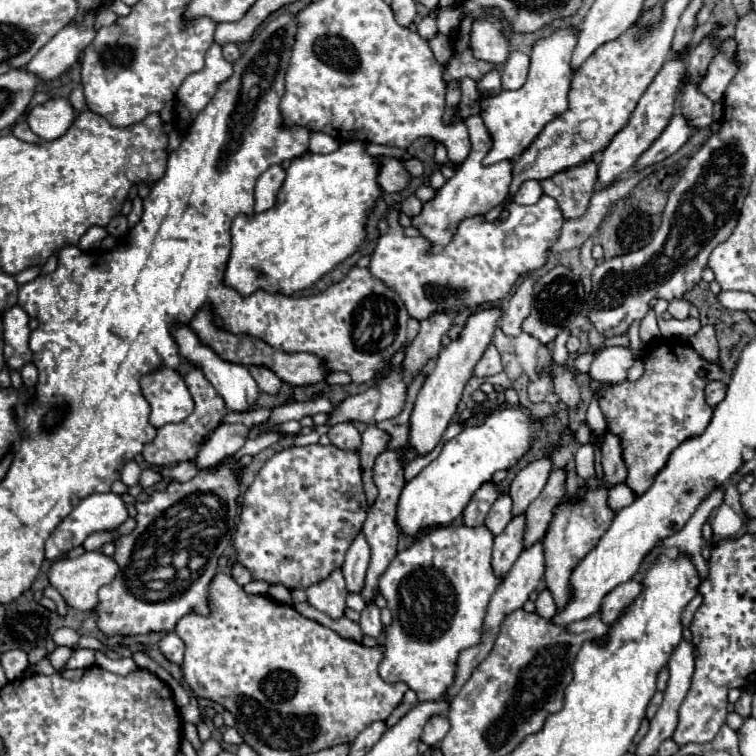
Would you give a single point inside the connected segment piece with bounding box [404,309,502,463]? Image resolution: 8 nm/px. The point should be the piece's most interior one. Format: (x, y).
(437, 401)

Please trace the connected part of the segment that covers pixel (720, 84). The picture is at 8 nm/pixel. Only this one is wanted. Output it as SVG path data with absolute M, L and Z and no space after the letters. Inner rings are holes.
M730 37L730 41L722 41L722 49L718 49L716 57L708 65L708 71L698 81L698 91L704 93L714 103L722 101L726 85L738 71L736 55L738 55L738 41L734 41L734 37Z

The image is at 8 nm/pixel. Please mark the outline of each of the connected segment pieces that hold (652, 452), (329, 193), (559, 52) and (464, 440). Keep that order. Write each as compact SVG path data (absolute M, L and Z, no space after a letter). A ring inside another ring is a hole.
M652 341L646 345L642 363L644 373L638 381L624 381L608 387L600 399L600 409L606 417L608 429L622 437L624 461L628 467L626 485L630 485L636 495L650 489L672 449L676 449L682 441L700 435L708 427L712 407L704 399L704 387L708 381L722 379L726 375L720 361L706 361L688 345L688 341ZM700 367L708 371L706 377L698 377Z
M342 143L338 151L328 155L310 155L296 159L282 183L278 199L266 213L238 215L232 223L232 253L224 273L224 285L236 289L242 297L250 297L254 291L264 289L268 293L294 295L314 285L330 269L350 257L364 239L364 221L368 209L382 191L376 185L374 157L364 153L364 143Z
M560 29L548 39L540 39L530 55L530 71L528 79L518 91L502 91L494 97L482 101L482 119L490 133L492 147L484 157L484 165L494 165L500 161L514 161L518 159L530 141L538 137L538 133L562 115L568 107L568 89L572 81L572 67L570 57L576 45L576 29Z
M508 407L492 413L484 425L466 427L460 435L450 439L442 453L424 467L412 481L406 483L398 503L396 523L406 537L416 537L422 529L450 525L464 511L476 489L490 481L498 469L510 469L528 451L536 423L522 407Z

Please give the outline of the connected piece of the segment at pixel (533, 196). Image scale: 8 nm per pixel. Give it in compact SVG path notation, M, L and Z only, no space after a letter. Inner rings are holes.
M526 181L518 189L518 193L514 195L514 203L518 203L518 205L532 205L532 203L538 201L538 197L542 197L540 181Z

